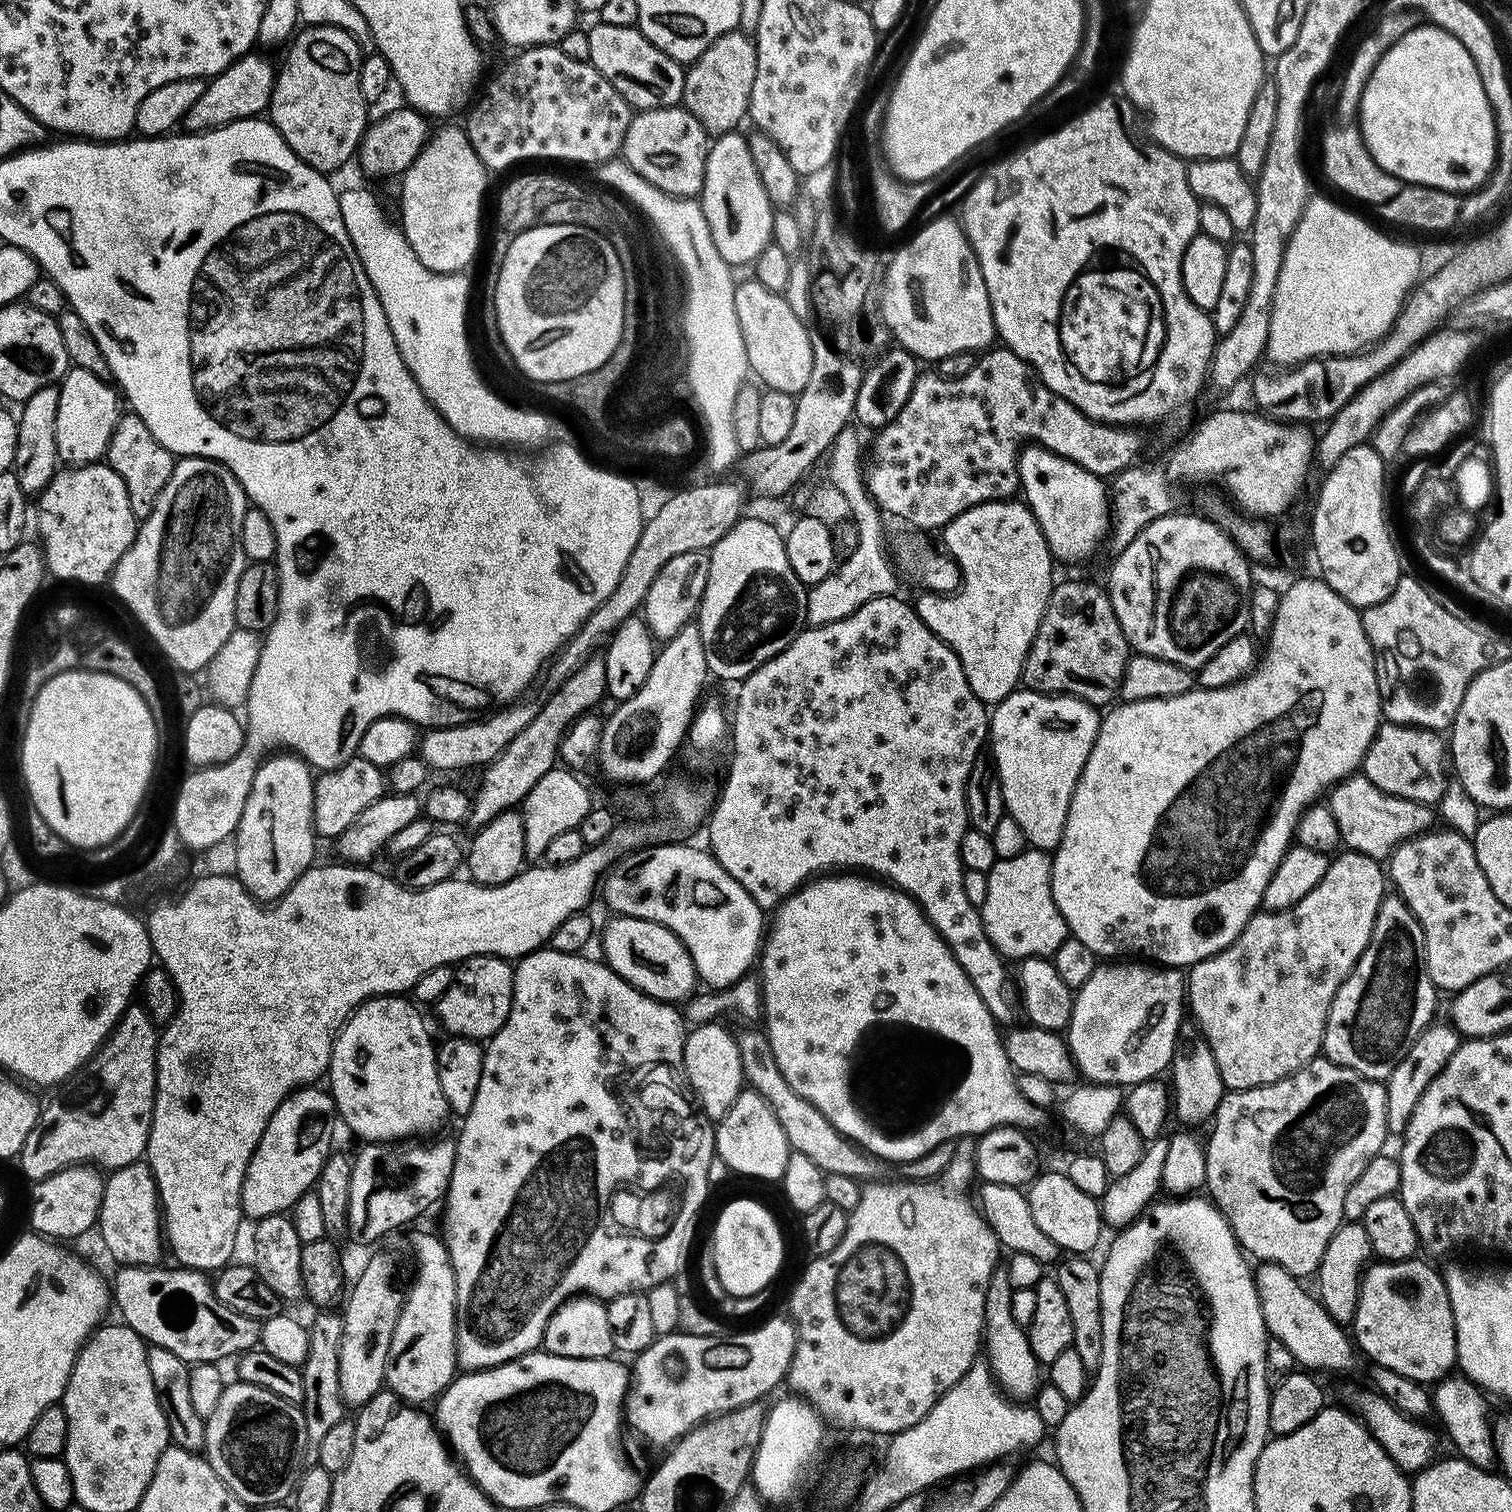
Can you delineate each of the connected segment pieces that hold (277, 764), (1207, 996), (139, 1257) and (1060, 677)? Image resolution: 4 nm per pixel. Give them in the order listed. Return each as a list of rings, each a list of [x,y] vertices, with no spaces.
[[[272,754],[254,774],[246,806],[242,806],[242,818],[234,833],[236,840],[236,869],[234,875],[256,900],[275,902],[294,886],[298,877],[313,867],[316,856],[316,781],[314,772],[300,756],[295,754]]]
[[[1347,850],[1341,851],[1341,856],[1329,863],[1326,870],[1326,878],[1302,898],[1293,908],[1287,908],[1281,912],[1257,911],[1255,916],[1246,922],[1242,934],[1229,947],[1224,948],[1217,954],[1211,956],[1209,960],[1204,960],[1200,964],[1191,965],[1186,972],[1186,1008],[1192,1011],[1192,1016],[1196,1019],[1196,1024],[1200,1027],[1199,1035],[1208,1044],[1213,1052],[1214,1062],[1221,1074],[1221,1080],[1225,1089],[1246,1090],[1247,1088],[1260,1088],[1263,1084],[1273,1084],[1284,1076],[1297,1072],[1301,1066],[1310,1063],[1321,1055],[1324,1043],[1324,1023],[1328,1021],[1328,1011],[1332,1005],[1332,999],[1337,990],[1342,986],[1342,982],[1352,973],[1353,966],[1358,962],[1358,958],[1366,950],[1370,942],[1370,934],[1374,930],[1376,915],[1380,909],[1380,901],[1386,895],[1386,872],[1381,861],[1370,858],[1366,854],[1358,854]]]
[[[137,1162],[115,1169],[104,1181],[104,1197],[100,1203],[98,1233],[117,1265],[155,1265],[166,1248],[162,1239],[160,1196],[156,1192],[154,1174],[147,1163]]]
[[[1068,580],[1053,587],[1038,634],[1028,651],[1024,663],[1022,684],[1025,689],[1045,694],[1067,694],[1077,696],[1088,704],[1111,705],[1117,699],[1124,671],[1128,665],[1130,649],[1122,626],[1114,614],[1107,591],[1096,584],[1083,584],[1080,580]]]

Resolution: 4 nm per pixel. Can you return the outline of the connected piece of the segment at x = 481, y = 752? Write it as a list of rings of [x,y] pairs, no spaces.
[[[525,699],[523,702],[508,702],[497,710],[493,716],[473,718],[467,724],[452,724],[449,728],[430,728],[419,737],[418,755],[433,773],[460,772],[463,768],[487,766],[504,753],[510,742],[536,716],[537,702]]]

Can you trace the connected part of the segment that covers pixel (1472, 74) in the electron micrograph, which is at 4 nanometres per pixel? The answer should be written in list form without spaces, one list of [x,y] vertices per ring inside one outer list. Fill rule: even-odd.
[[[1413,26],[1374,66],[1364,84],[1358,123],[1374,162],[1405,185],[1421,184],[1472,194],[1488,183],[1496,166],[1496,117],[1486,98],[1480,69],[1454,34],[1435,26]]]

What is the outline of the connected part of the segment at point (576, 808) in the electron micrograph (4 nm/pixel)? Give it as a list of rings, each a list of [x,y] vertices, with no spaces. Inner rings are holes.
[[[555,766],[550,769],[537,784],[526,794],[522,803],[524,829],[526,830],[525,857],[536,862],[543,857],[546,846],[558,838],[558,834],[575,832],[579,829],[582,818],[594,807],[594,800],[588,793],[588,788],[579,780],[575,771],[564,766]]]

